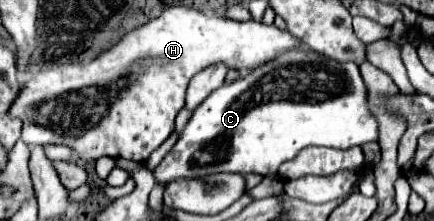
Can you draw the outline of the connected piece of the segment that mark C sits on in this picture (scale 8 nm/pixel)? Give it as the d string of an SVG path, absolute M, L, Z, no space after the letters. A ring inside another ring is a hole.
M285 50L273 60L259 64L255 70L237 78L231 84L223 84L211 92L193 112L191 120L183 128L173 150L153 170L155 184L169 184L179 178L203 178L219 172L235 174L259 174L275 176L277 168L293 160L307 146L329 146L329 148L351 148L367 142L377 142L379 124L367 104L367 88L359 74L357 64L337 62L321 56L313 50Z

